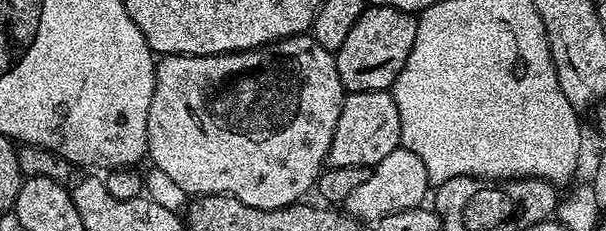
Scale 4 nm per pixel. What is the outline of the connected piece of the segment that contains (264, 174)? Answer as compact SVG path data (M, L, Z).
M302 34L286 40L277 40L264 48L249 48L245 52L224 52L214 56L161 56L156 61L155 94L151 94L151 110L147 110L147 156L152 167L166 173L193 198L198 196L233 196L247 206L275 211L298 203L316 185L323 165L329 159L331 138L335 134L335 122L339 122L341 107L347 95L341 84L337 58L334 53L323 50L312 35Z

